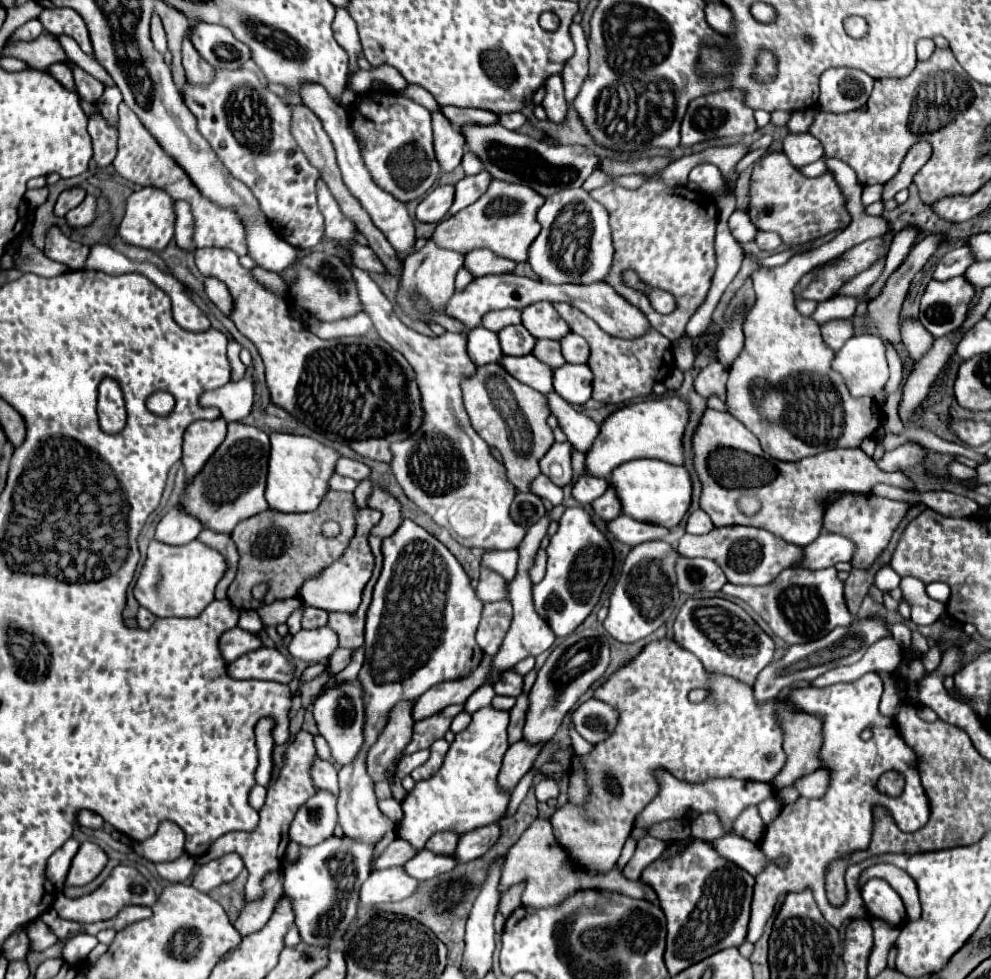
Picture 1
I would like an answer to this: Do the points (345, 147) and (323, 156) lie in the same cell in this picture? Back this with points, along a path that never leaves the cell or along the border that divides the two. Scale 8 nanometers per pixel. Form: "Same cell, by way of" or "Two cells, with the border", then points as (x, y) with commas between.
Two cells, with the border (305, 105), (320, 118), (324, 130), (330, 135), (344, 184), (358, 201)

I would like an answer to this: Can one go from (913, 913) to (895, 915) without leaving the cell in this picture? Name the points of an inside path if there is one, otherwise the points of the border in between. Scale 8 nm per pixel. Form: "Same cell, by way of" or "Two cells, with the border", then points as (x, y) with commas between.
Two cells, with the border (862, 886), (870, 878), (875, 877), (883, 878), (886, 882), (889, 882), (892, 888), (900, 895), (900, 898), (902, 898), (906, 908), (907, 921)

